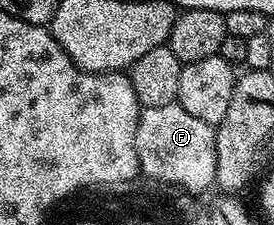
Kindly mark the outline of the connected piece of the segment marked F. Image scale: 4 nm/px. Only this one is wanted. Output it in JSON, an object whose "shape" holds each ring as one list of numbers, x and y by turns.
{"shape":[[178,105,143,109,137,123,137,153,139,168,144,178,152,177,165,185,203,195,216,184,217,143,216,126,189,115]]}

